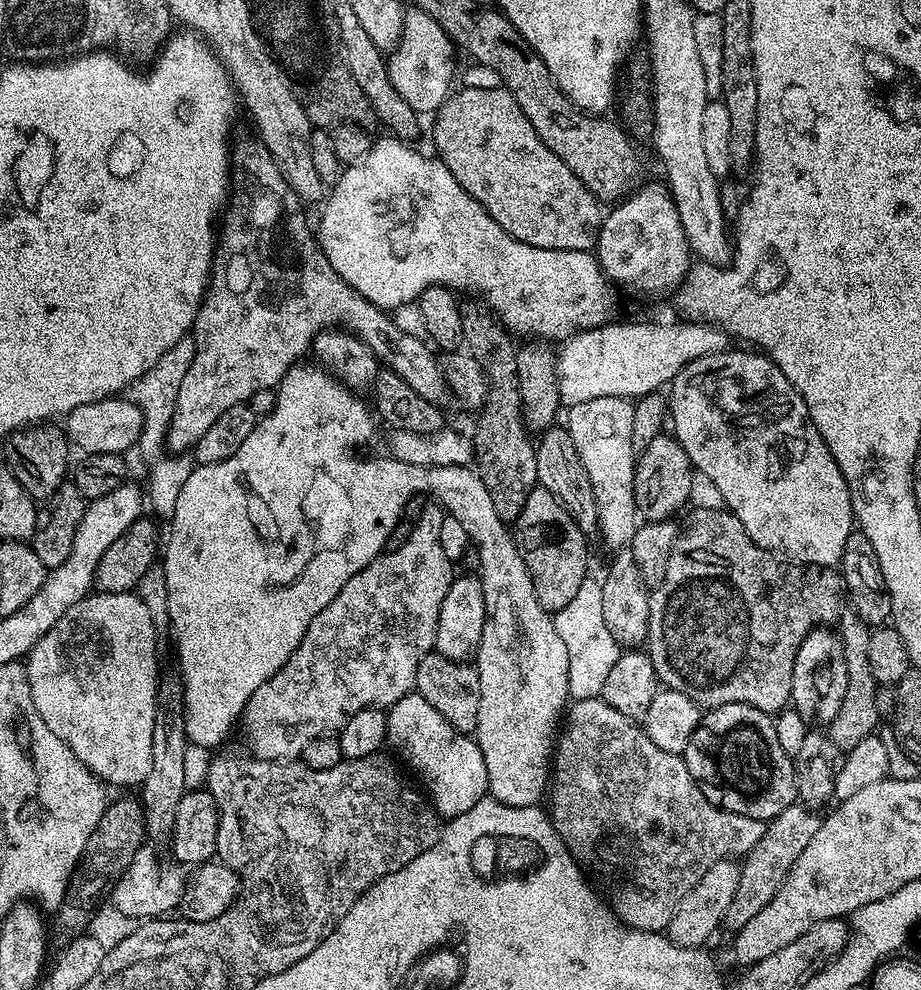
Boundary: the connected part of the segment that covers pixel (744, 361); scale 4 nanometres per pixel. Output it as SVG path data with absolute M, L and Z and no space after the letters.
M727 350L700 357L697 360L690 361L673 377L670 383L670 390L672 390L670 424L671 427L672 424L676 427L674 429L676 441L680 443L682 450L686 450L693 469L706 478L710 478L710 482L714 482L714 487L719 490L724 499L724 508L736 515L744 525L746 534L750 534L756 544L762 546L767 552L774 552L777 556L787 558L789 561L798 564L832 568L839 565L842 550L846 550L846 538L850 538L850 534L854 531L852 495L846 486L846 478L842 478L842 470L838 470L838 462L834 462L822 434L816 429L810 414L806 410L806 402L802 398L802 394L798 394L798 390L794 390L790 378L786 378L786 374L782 374L782 370L778 370L778 366L767 356L756 350L748 351L752 352Z

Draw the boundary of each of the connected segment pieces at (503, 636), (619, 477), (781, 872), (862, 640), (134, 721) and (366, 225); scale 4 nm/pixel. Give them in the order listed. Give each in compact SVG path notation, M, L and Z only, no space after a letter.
M313 363L313 364L314 364L314 365L312 365L312 364L308 364L308 365L306 365L306 366L305 366L305 368L300 368L300 367L301 367L301 366L293 366L293 367L292 367L292 368L291 368L291 370L289 370L289 372L287 372L287 373L286 373L286 374L285 374L285 376L283 376L283 377L282 377L282 379L280 379L280 383L279 383L279 384L277 384L277 385L276 385L276 387L275 387L275 389L274 389L274 393L275 393L275 400L274 400L274 402L273 402L273 408L272 408L272 409L271 409L271 410L269 410L269 412L268 412L268 413L266 413L266 414L264 414L264 415L261 415L261 416L260 416L260 417L259 417L259 419L257 419L257 422L256 422L256 428L255 428L255 429L254 429L254 431L252 431L252 434L251 434L251 435L252 435L252 436L260 436L260 484L240 484L240 480L232 480L232 476L236 476L236 472L224 472L224 488L208 488L208 496L196 496L196 528L170 528L170 530L171 530L171 532L173 532L173 533L174 533L174 535L176 535L176 540L172 540L172 548L162 548L162 560L163 560L163 558L164 558L164 564L163 564L163 563L162 563L162 571L163 571L163 573L164 573L164 577L165 577L165 578L166 578L166 602L167 602L167 603L168 603L168 618L169 618L169 621L170 621L170 633L171 633L171 632L172 632L172 636L173 636L173 638L174 638L174 639L176 639L176 656L177 656L177 658L178 658L178 659L180 659L180 669L178 669L178 675L179 675L179 677L180 677L180 679L181 679L181 680L183 680L183 682L184 682L184 725L185 725L185 726L186 726L186 734L187 734L187 735L188 735L188 738L189 738L189 741L191 741L191 743L192 743L192 744L193 744L193 745L195 745L195 744L197 744L197 746L198 746L198 747L200 747L200 748L216 748L216 747L218 747L218 746L219 746L219 744L220 744L220 743L222 743L222 742L223 742L223 740L224 740L224 739L226 739L226 738L227 738L227 736L228 736L228 731L230 731L230 730L231 730L231 728L232 728L232 727L234 727L234 726L235 726L235 724L236 724L236 727L237 727L237 724L238 724L238 721L239 721L239 720L240 720L240 719L241 719L241 717L243 717L243 714L244 714L244 708L245 708L245 706L247 706L247 705L248 705L248 703L249 703L249 702L250 702L250 698L251 698L251 697L252 697L252 695L253 695L253 694L254 694L254 690L258 690L258 686L262 686L262 685L263 685L263 684L264 684L264 683L265 683L265 682L267 682L267 680L269 680L269 679L270 679L270 678L274 678L274 674L278 674L278 670L282 670L282 666L283 666L283 665L284 665L284 663L286 663L286 661L288 661L288 659L289 659L289 658L290 658L290 654L294 654L294 650L298 650L298 642L299 642L299 641L300 641L300 637L302 637L302 636L304 636L304 635L305 635L305 634L306 634L306 630L307 630L307 629L308 629L308 622L309 622L309 621L310 621L310 620L313 620L313 619L314 619L314 617L316 617L316 615L317 615L317 614L318 614L318 613L319 613L319 612L320 612L320 611L322 611L322 609L323 609L323 608L325 608L325 607L326 607L326 606L330 606L330 602L334 602L334 594L338 594L338 590L342 590L342 586L346 586L346 582L347 582L347 581L348 581L348 580L349 580L349 579L350 579L350 578L354 578L354 574L358 574L358 573L359 573L359 572L360 572L360 571L361 571L361 570L362 570L362 569L363 569L363 568L367 568L367 566L368 566L368 564L369 564L369 562L371 562L371 560L375 560L375 559L376 559L376 557L377 557L377 556L379 556L379 555L380 555L380 553L381 553L381 552L383 552L383 551L385 551L385 549L387 549L387 548L388 548L388 547L389 547L389 544L390 544L390 541L391 541L391 539L392 539L392 531L394 531L394 530L395 530L395 528L396 528L396 525L397 525L397 524L399 524L399 523L401 523L401 520L402 520L402 517L403 517L403 516L400 516L400 515L402 515L402 514L403 514L403 512L404 512L404 507L406 507L406 506L407 506L407 504L408 504L408 503L410 503L410 502L411 502L411 500L412 500L412 499L414 499L414 498L415 498L415 496L416 496L416 495L418 495L418 494L419 494L419 492L428 492L428 491L432 491L432 492L433 492L433 494L434 494L434 495L436 495L436 496L437 496L437 497L436 497L436 496L433 496L433 497L435 497L435 499L436 499L436 500L437 500L437 501L440 501L440 502L442 502L442 504L443 504L443 507L444 507L444 508L445 508L445 509L448 509L448 510L450 510L450 514L451 514L451 516L453 516L453 518L455 518L455 520L456 520L456 521L457 521L457 522L462 522L462 526L463 526L463 527L464 527L464 529L466 529L466 530L467 530L467 531L468 531L468 533L469 533L469 534L471 534L471 536L470 536L470 540L471 540L471 543L472 543L472 544L473 544L473 545L474 545L474 552L475 552L475 548L476 548L476 560L477 560L477 562L478 562L478 563L480 563L480 569L478 569L478 575L479 575L479 578L480 578L480 581L481 581L481 582L482 582L482 594L483 594L483 595L484 595L484 597L485 597L485 598L486 598L486 626L485 626L485 627L484 627L484 642L483 642L483 647L484 647L484 648L485 648L485 649L486 649L486 652L487 652L487 648L488 648L488 668L483 668L483 667L482 667L482 666L480 666L480 667L477 667L477 668L476 668L476 673L477 673L477 674L478 674L478 678L479 678L479 679L480 679L480 683L481 683L481 685L484 685L484 686L486 686L486 687L485 687L485 688L484 688L484 689L483 689L483 692L482 692L482 699L480 699L480 701L479 701L479 702L478 702L478 726L477 726L477 727L476 727L476 730L475 730L475 733L474 733L474 739L475 739L475 742L476 742L476 744L477 744L477 746L478 746L478 747L479 747L479 748L480 748L480 749L481 749L481 750L482 750L482 758L483 758L483 759L484 759L484 761L485 761L485 762L486 762L486 774L487 774L487 775L488 775L488 791L489 791L489 793L490 793L490 796L491 796L491 799L493 799L493 800L497 800L497 801L498 801L498 802L502 802L502 803L503 803L503 804L505 804L505 805L506 805L506 806L514 806L514 807L515 807L515 808L517 808L517 807L518 807L518 806L530 806L530 805L531 805L531 804L535 804L535 805L539 805L539 804L540 804L540 803L541 803L541 801L540 801L540 799L542 799L542 798L543 798L543 796L544 796L544 799L545 799L545 796L546 796L546 789L547 789L547 788L548 788L548 787L549 787L549 784L550 784L550 773L551 773L551 772L552 772L552 771L553 771L553 768L554 768L554 749L555 749L555 747L556 747L556 742L557 742L557 739L558 739L558 729L559 729L559 728L560 728L560 727L561 727L561 724L562 724L562 717L563 717L563 716L564 716L564 715L565 715L565 712L566 712L566 709L567 709L567 708L568 708L568 707L569 707L569 704L570 704L570 697L569 697L569 694L568 694L568 659L567 659L567 658L566 658L566 645L564 645L564 643L563 643L563 642L562 642L562 638L558 638L558 630L554 630L554 622L553 622L553 621L552 621L552 617L553 617L553 613L551 613L551 612L548 612L548 611L547 611L547 610L546 610L546 609L545 609L545 608L544 608L544 607L542 607L542 605L540 605L540 603L539 603L539 602L538 602L538 598L537 598L537 597L536 597L536 595L535 595L535 594L534 594L534 582L530 582L530 570L526 570L526 562L522 562L522 558L521 558L521 557L520 557L520 551L519 551L519 550L518 550L518 549L516 549L516 538L515 538L515 535L513 535L513 533L512 533L512 532L511 532L511 531L510 531L510 528L509 528L509 525L508 525L508 524L507 524L507 523L504 523L504 522L501 522L501 521L500 521L500 519L499 519L499 518L498 518L498 510L494 510L494 509L493 509L493 508L492 508L492 503L491 503L491 502L490 502L490 493L489 493L489 490L488 490L488 487L487 487L487 486L486 486L486 485L485 485L485 484L484 484L484 483L483 483L483 482L482 482L482 478L481 478L481 477L480 477L480 475L478 475L478 473L477 473L477 471L476 471L476 469L475 469L475 467L472 467L472 466L465 466L465 467L463 467L463 468L419 468L419 467L418 467L418 466L414 466L414 465L413 465L413 464L403 464L403 463L402 463L402 462L398 462L398 461L397 461L397 460L394 460L394 459L391 459L391 458L383 458L383 459L384 459L384 460L363 460L363 458L362 458L362 457L360 457L360 456L359 456L359 454L358 454L358 453L356 453L356 448L360 448L360 447L362 447L362 446L363 446L363 444L368 444L368 443L370 443L370 442L371 442L371 440L372 440L372 435L374 435L374 434L375 434L375 432L376 432L376 424L377 424L377 421L376 421L376 420L375 420L375 419L374 419L374 416L373 416L373 413L372 413L372 412L371 412L371 411L370 411L370 408L369 408L369 412L370 412L370 413L368 413L368 408L367 408L367 406L366 406L366 405L364 405L364 404L363 404L363 402L362 402L362 401L360 401L360 400L359 400L359 398L358 398L358 397L356 397L356 396L359 396L359 395L357 395L357 393L356 393L356 392L355 392L355 391L353 391L353 389L351 389L351 388L348 388L348 387L347 387L347 386L346 386L346 385L344 385L344 384L341 384L341 383L340 383L340 381L339 381L339 380L337 380L337 379L336 379L336 377L335 377L335 376L333 376L333 375L332 375L332 373L331 373L331 372L329 372L329 371L328 371L328 369L327 369L327 368L325 368L325 367L323 367L323 366L317 366L317 365L316 365L316 364L315 364L315 363Z
M625 396L593 398L588 402L580 402L567 409L566 427L570 438L574 438L574 446L578 458L582 458L582 466L590 478L590 486L594 490L594 502L598 510L598 536L601 536L612 550L620 550L631 545L632 536L638 527L638 513L634 498L634 474L636 473L636 457L638 453L630 442L630 434L634 427L635 403Z
M797 802L786 810L782 810L782 814L767 821L758 846L754 846L754 850L750 850L740 864L738 894L734 894L734 902L730 902L724 915L724 924L727 927L738 930L742 926L746 926L746 922L750 922L750 918L754 918L754 914L758 914L758 910L762 910L762 906L766 906L766 902L770 902L770 898L774 898L774 894L778 894L778 890L784 879L790 874L794 862L798 862L798 854L802 854L802 850L806 850L810 838L814 838L814 833L818 830L821 817L816 815L817 813L813 809Z
M851 610L841 611L838 617L838 635L844 644L846 658L846 694L842 698L842 706L838 706L838 714L834 714L831 724L827 725L826 734L842 750L858 746L862 738L873 735L877 731L876 723L880 720L880 708L876 705L878 685L871 674L869 655L870 636L873 629L858 614Z
M97 591L95 594L84 596L82 602L74 602L74 606L70 606L70 610L66 610L66 614L62 614L62 618L58 618L58 622L54 622L54 626L50 626L50 630L46 630L46 634L42 634L42 638L38 638L38 642L28 651L26 657L30 698L34 698L34 710L38 710L38 718L42 718L42 722L46 722L46 726L50 726L50 730L54 734L58 734L58 738L62 738L62 742L66 742L66 746L70 746L70 750L74 750L78 759L101 782L108 786L117 784L118 787L124 788L120 790L131 789L128 788L131 784L133 786L143 784L146 773L150 770L150 738L154 738L156 686L158 683L155 636L158 636L158 630L150 622L149 611L146 610L146 606L140 601L139 595L135 591Z
M395 138L387 139L377 139L362 159L343 169L341 177L338 178L336 184L331 185L330 191L327 193L328 205L325 206L324 213L320 216L318 243L321 252L324 253L324 257L328 259L335 272L354 290L358 290L358 294L362 294L362 298L366 298L374 306L391 310L402 304L419 301L421 293L431 284L440 284L443 288L453 289L460 294L475 294L477 297L483 298L489 309L498 317L500 323L517 337L539 338L545 342L565 342L575 336L577 332L585 332L588 329L609 323L611 316L608 315L612 312L612 303L615 302L616 296L612 293L614 291L613 285L601 270L599 262L596 261L595 255L591 251L566 250L558 252L546 250L538 246L530 246L526 242L506 234L506 230L502 230L502 226L498 226L498 222L494 222L490 213L460 185L458 178L454 178L454 174L450 174L450 170L435 155L423 156L422 153L415 152L412 146L409 146L405 141Z

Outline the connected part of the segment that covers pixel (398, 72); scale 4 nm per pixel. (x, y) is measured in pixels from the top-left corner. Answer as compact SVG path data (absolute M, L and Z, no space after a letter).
M405 11L400 42L387 57L386 63L388 77L394 90L398 90L398 94L402 94L406 102L410 102L416 113L435 113L436 109L448 99L450 95L448 83L452 80L452 52L454 53L452 40L429 12Z

